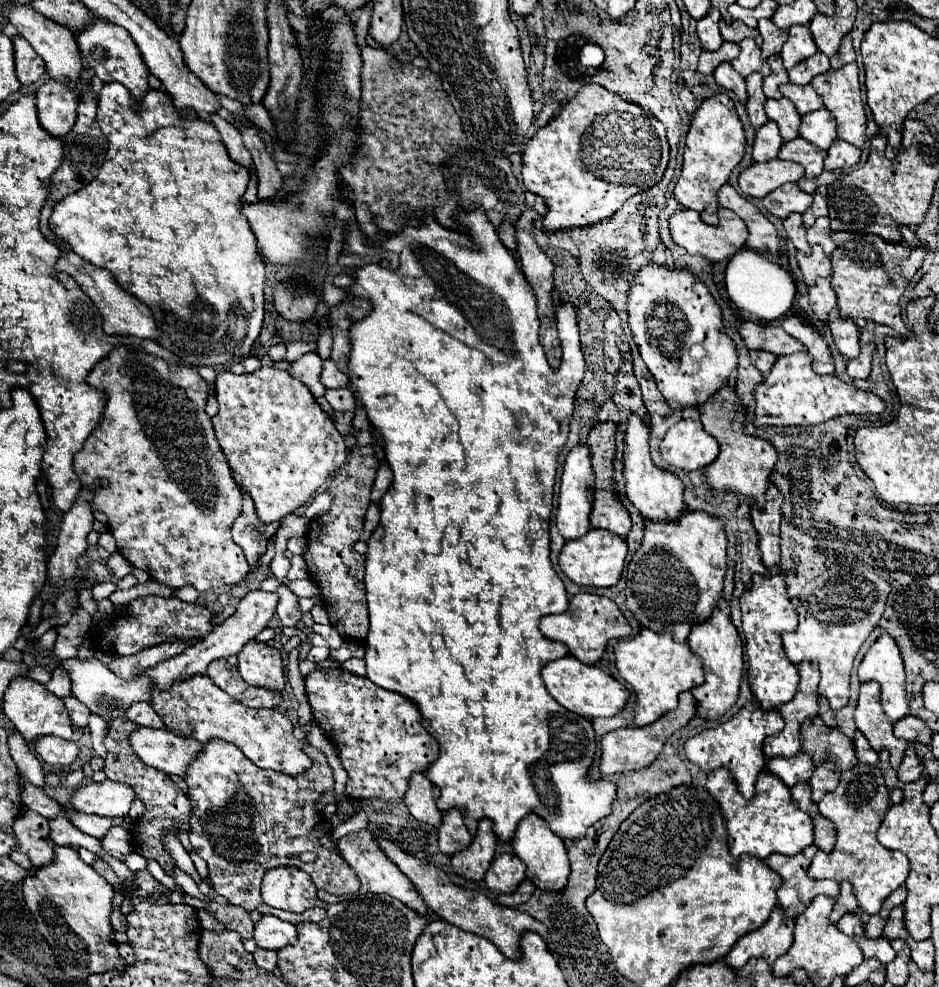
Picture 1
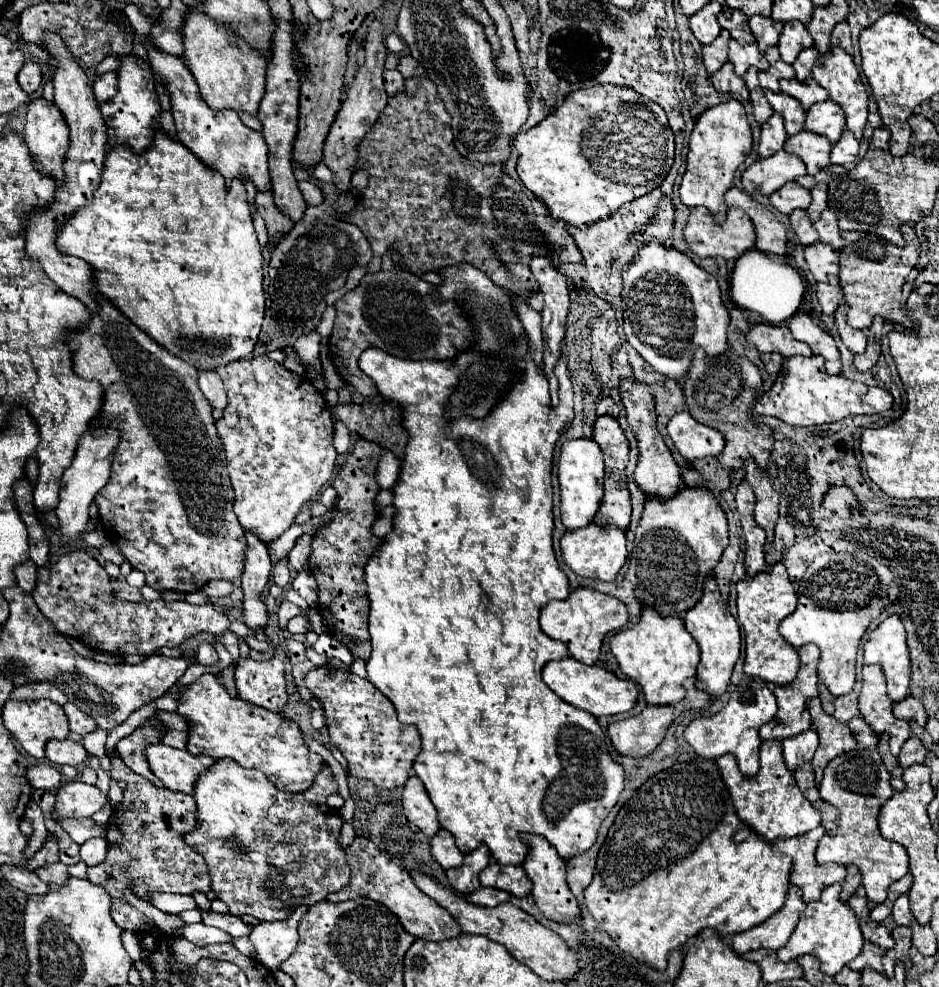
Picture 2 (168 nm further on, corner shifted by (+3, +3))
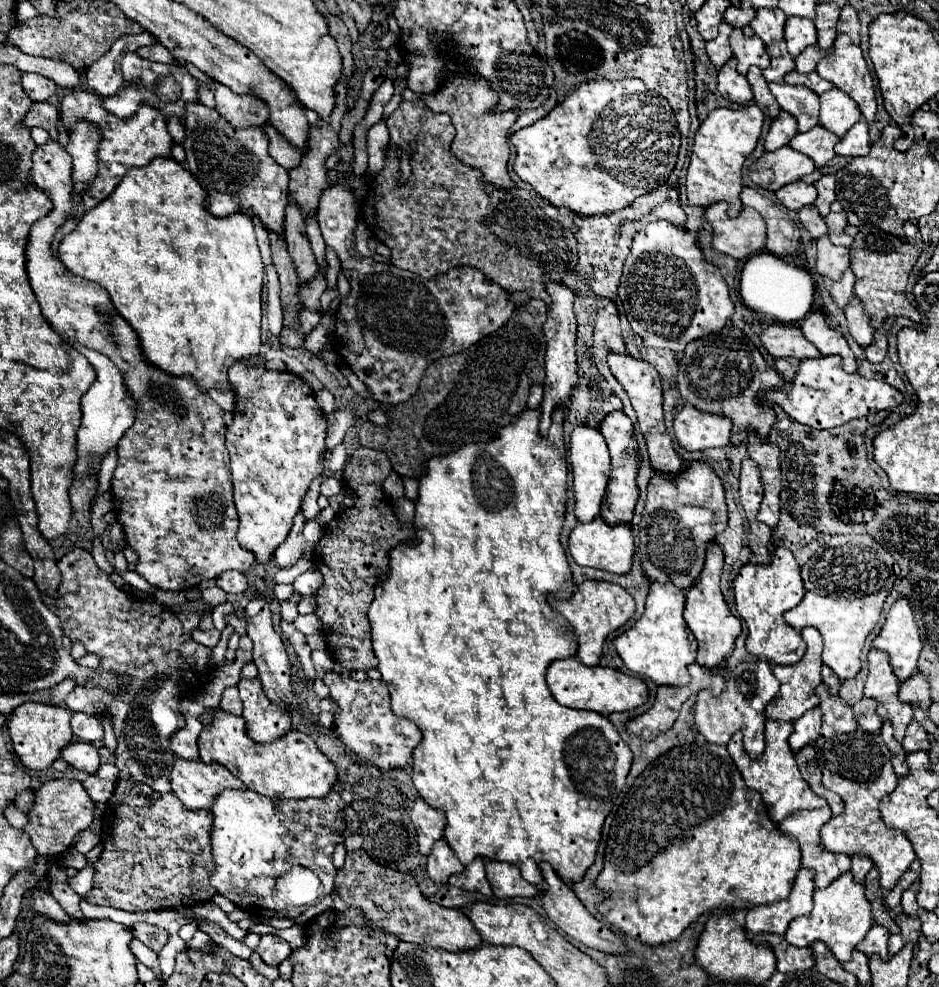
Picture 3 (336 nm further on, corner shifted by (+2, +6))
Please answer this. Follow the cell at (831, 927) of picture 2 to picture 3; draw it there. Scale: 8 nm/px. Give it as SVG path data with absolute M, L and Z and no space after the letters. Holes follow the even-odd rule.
M845 872L837 880L833 880L825 890L815 890L813 904L815 906L809 916L801 916L789 924L785 940L791 946L811 946L813 942L821 940L827 944L829 952L837 958L837 962L847 962L855 946L867 936L869 928L873 926L871 908L865 898L863 884L855 884L851 872Z

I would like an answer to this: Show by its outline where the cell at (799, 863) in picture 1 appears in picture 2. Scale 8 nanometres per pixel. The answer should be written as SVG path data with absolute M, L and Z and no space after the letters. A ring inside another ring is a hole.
M820 825L804 835L796 835L792 839L776 839L772 843L774 851L780 851L780 853L794 859L790 883L798 885L802 889L804 903L816 901L820 897L822 889L826 889L832 883L840 883L846 877L844 865L838 865L838 863L820 865L820 863L816 863L814 851L816 851L816 845L824 833L826 831Z

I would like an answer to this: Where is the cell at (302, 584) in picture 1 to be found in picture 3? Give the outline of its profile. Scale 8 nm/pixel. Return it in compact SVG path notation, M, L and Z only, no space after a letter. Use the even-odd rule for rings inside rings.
M309 568L307 572L303 572L303 574L293 582L295 590L297 590L301 596L313 596L313 594L317 594L317 590L319 590L321 584L323 584L323 576L321 576L321 572L319 572L317 568Z

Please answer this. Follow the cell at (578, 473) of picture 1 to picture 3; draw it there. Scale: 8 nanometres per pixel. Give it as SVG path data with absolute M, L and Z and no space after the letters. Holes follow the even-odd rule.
M579 426L571 434L569 444L569 460L573 470L573 492L575 492L575 516L579 522L591 522L595 516L599 516L599 506L605 494L605 486L609 480L609 450L607 444L597 428Z

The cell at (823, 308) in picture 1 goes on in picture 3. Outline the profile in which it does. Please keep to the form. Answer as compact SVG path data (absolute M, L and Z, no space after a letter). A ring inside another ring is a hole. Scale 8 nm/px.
M847 270L847 272L841 276L841 280L831 282L829 294L831 294L831 298L835 300L835 304L837 304L839 308L847 306L847 302L851 300L851 296L853 296L853 284L855 284L855 276L853 276L851 270Z

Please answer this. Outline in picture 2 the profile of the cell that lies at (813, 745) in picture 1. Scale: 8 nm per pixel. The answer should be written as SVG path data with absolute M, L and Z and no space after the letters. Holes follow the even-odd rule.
M812 699L808 703L808 711L812 715L812 725L816 727L818 735L820 735L820 747L812 759L812 767L816 773L816 781L822 779L822 771L828 765L830 759L850 751L856 747L856 739L850 733L846 723L840 723L836 717L828 715L822 705L820 699Z

